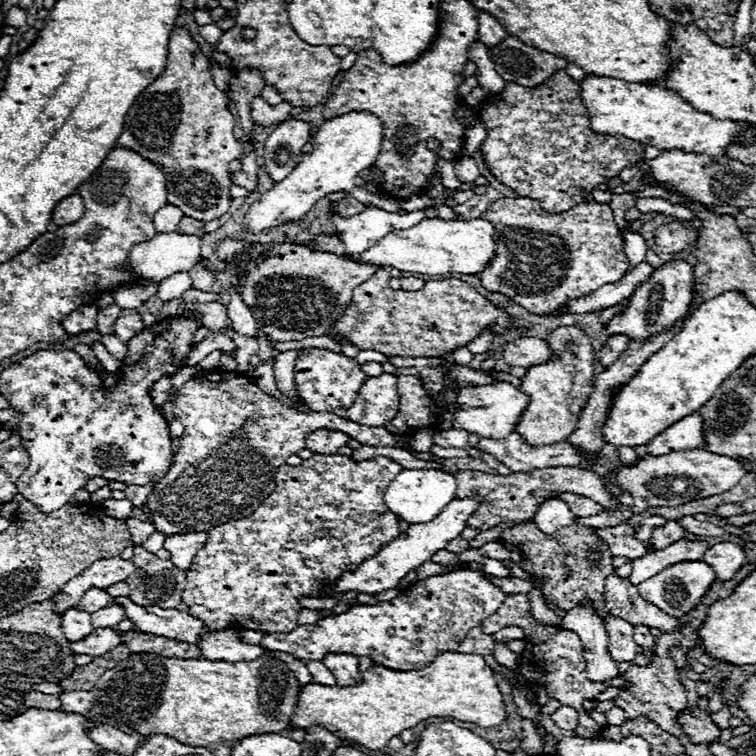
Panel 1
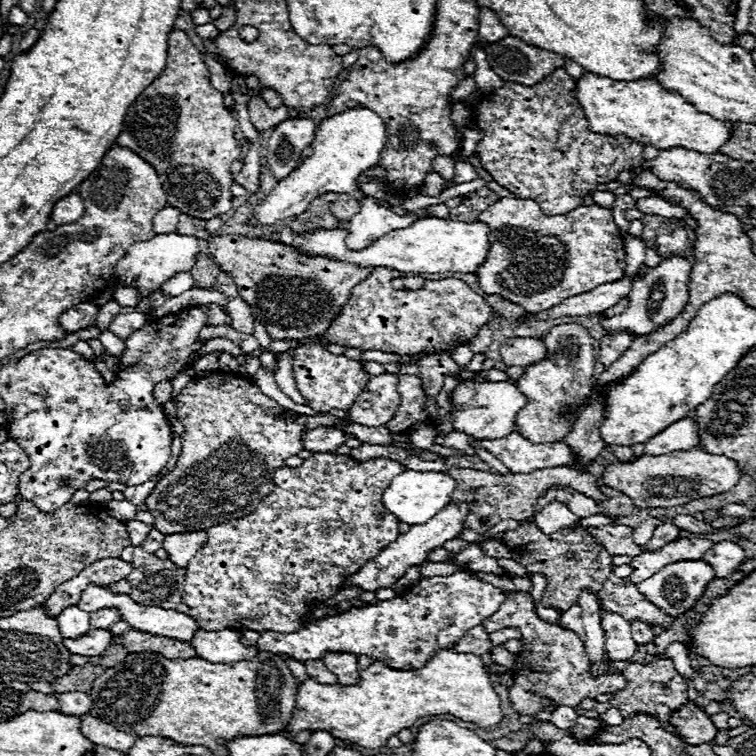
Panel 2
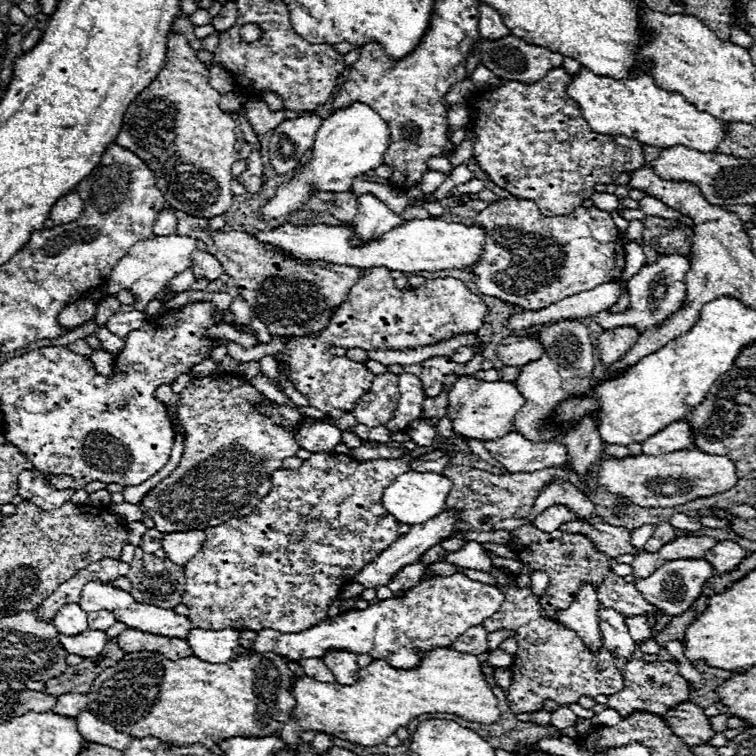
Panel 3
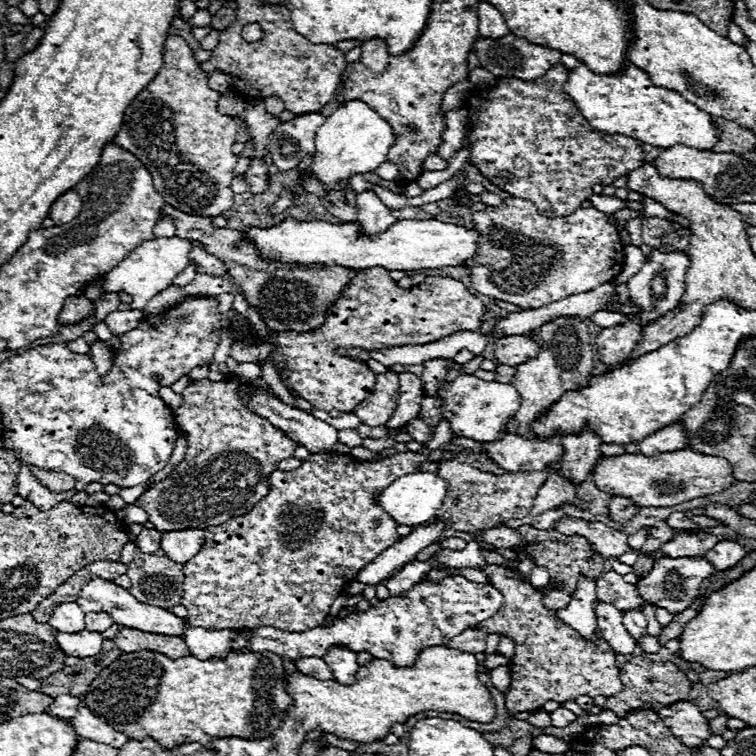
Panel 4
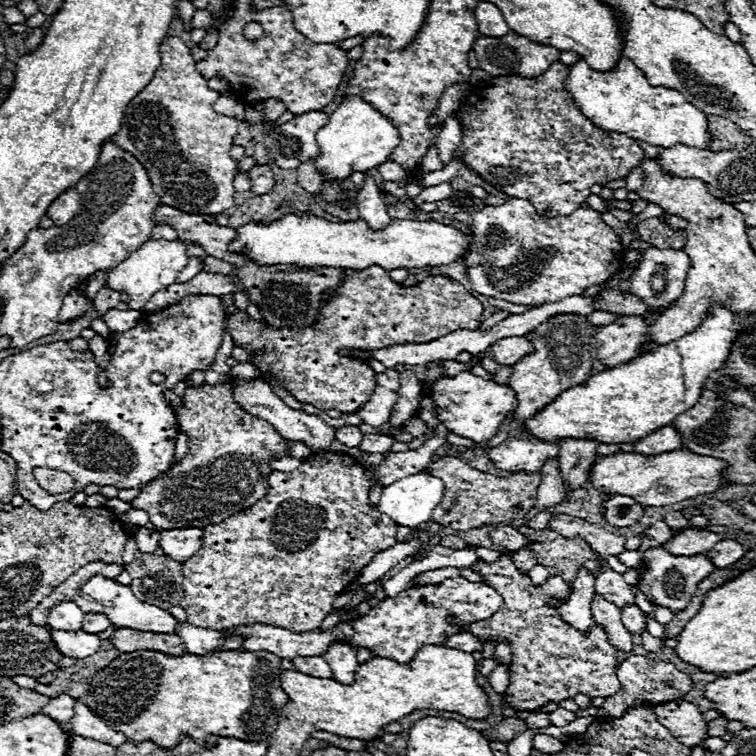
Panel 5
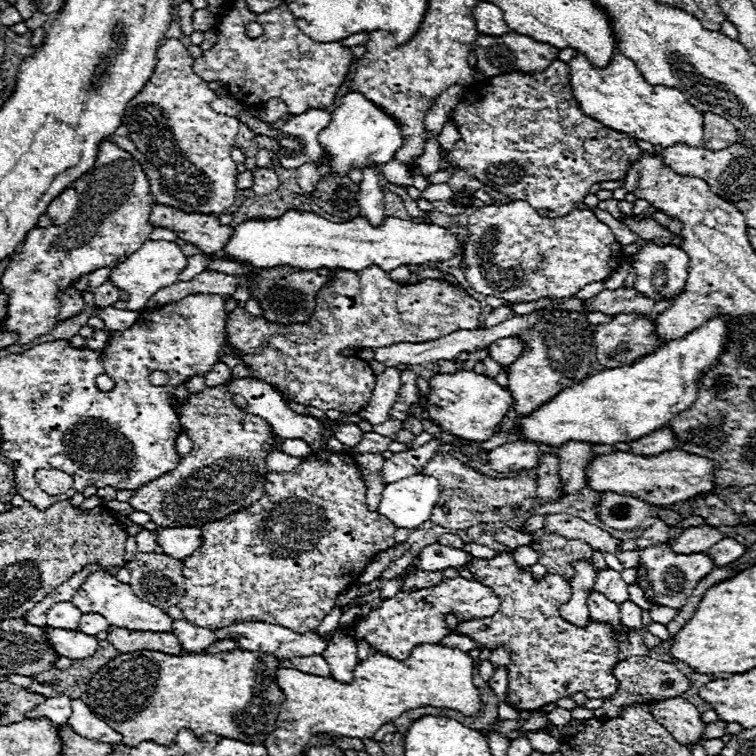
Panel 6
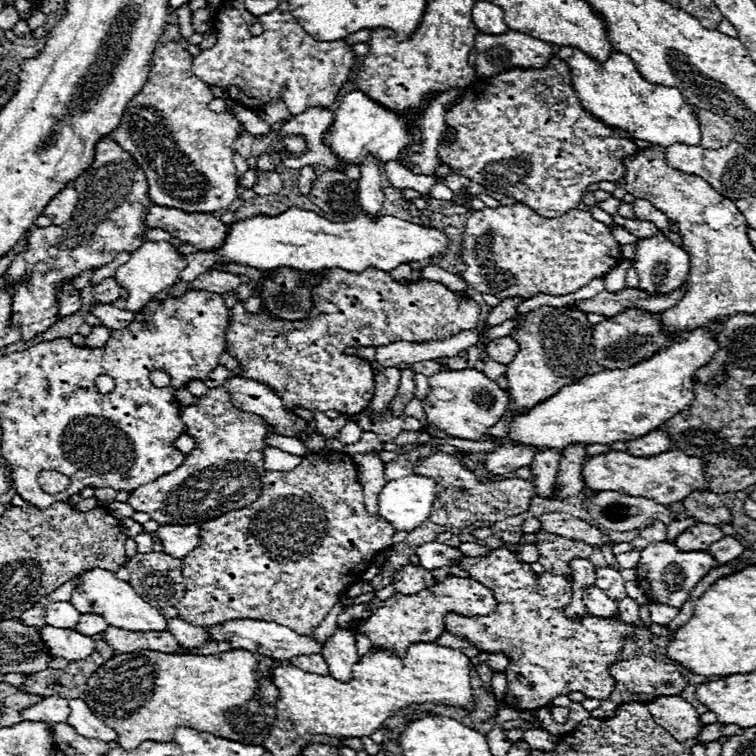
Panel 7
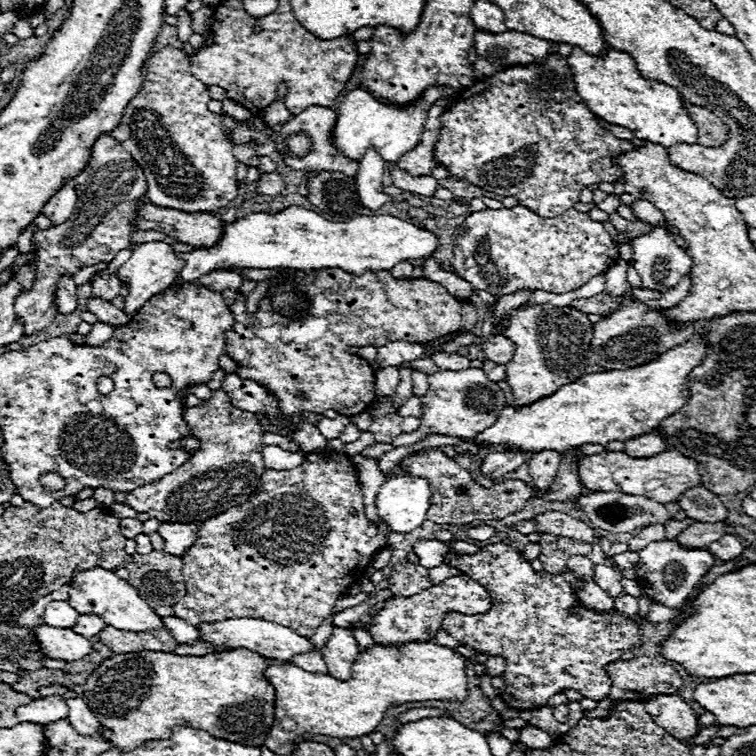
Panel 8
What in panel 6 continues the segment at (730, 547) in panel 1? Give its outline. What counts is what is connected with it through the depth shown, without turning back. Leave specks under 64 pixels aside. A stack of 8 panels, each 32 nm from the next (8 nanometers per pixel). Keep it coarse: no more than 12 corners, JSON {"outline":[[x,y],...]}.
{"outline":[[724,538],[706,554],[726,566],[744,554],[734,538]]}

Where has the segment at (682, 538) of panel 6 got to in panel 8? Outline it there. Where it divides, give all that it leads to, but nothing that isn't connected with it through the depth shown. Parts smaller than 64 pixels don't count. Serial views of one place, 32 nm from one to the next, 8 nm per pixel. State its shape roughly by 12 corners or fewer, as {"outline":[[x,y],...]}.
{"outline":[[694,522],[678,542],[706,548],[726,534],[726,522]]}

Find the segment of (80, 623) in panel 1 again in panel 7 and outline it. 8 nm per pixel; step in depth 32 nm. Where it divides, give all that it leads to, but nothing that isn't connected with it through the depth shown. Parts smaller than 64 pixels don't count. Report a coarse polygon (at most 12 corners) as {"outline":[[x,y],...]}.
{"outline":[[50,602],[46,624],[74,628],[80,612],[70,602]]}

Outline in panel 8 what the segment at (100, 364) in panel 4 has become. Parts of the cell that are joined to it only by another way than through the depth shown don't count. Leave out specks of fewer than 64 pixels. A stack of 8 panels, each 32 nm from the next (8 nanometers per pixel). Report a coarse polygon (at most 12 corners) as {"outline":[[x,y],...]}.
{"outline":[[96,322],[86,344],[102,346],[116,328]]}

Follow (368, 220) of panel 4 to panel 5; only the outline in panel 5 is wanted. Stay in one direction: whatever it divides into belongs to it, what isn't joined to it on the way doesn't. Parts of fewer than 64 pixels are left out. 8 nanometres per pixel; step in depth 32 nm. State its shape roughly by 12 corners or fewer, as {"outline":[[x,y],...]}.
{"outline":[[364,172],[358,194],[360,218],[370,228],[384,228],[390,222],[378,180]]}

